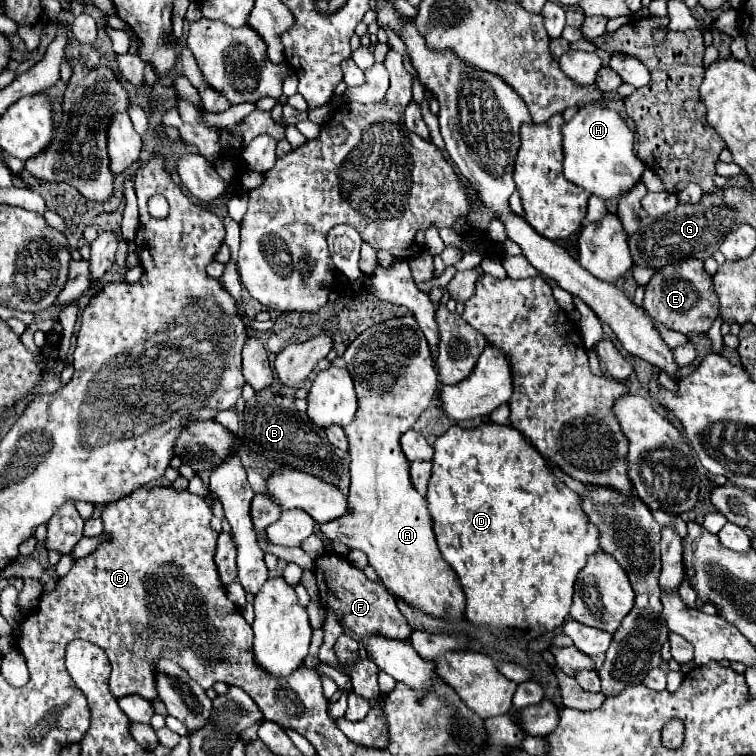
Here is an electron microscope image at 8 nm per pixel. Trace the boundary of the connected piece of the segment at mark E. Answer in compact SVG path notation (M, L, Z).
M685 259L681 261L681 273L677 265L665 265L657 269L653 279L647 283L643 309L649 313L653 321L659 321L667 329L691 335L691 333L707 333L719 315L719 301L713 291L713 281L707 275L703 261Z

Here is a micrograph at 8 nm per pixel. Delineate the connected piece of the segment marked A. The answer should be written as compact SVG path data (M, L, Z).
M413 315L387 319L371 329L363 331L343 353L347 361L347 371L355 381L355 391L359 399L359 409L355 419L345 427L345 435L349 441L349 455L351 455L351 487L349 487L349 501L351 501L351 515L343 519L321 525L321 533L337 543L347 545L349 549L359 549L367 553L369 565L381 577L381 583L387 591L391 591L397 599L405 601L409 607L441 621L449 621L451 617L463 617L465 613L465 595L461 583L439 555L431 515L425 507L425 497L419 495L409 479L409 463L401 451L399 437L413 427L417 417L431 405L435 391L439 389L439 375L435 371L429 343L417 325Z

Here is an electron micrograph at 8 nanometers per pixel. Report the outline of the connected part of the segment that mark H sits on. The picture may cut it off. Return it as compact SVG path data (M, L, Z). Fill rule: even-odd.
M601 105L581 107L563 127L563 173L571 183L583 187L591 195L611 201L629 193L645 171L645 163L635 155L633 147L635 135L617 111Z

